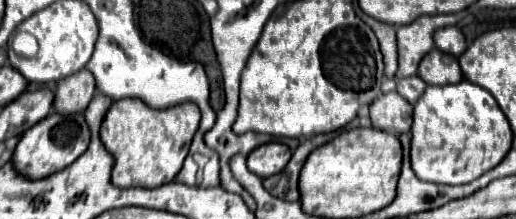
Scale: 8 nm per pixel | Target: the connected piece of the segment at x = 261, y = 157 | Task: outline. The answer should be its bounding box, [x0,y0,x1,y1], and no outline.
[246,143,292,177]

